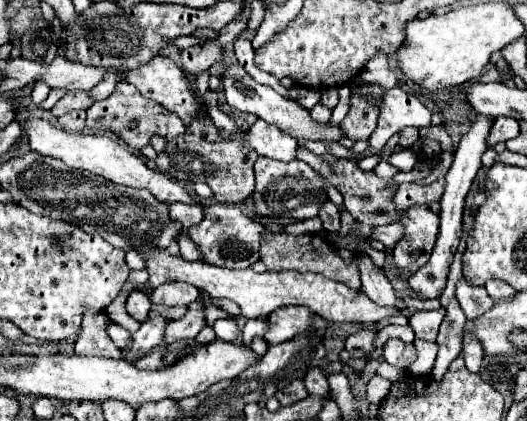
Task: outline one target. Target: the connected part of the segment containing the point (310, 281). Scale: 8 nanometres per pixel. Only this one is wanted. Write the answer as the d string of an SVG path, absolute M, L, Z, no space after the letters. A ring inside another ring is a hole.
M142 246L142 250L138 250L138 254L146 262L146 270L150 274L150 280L147 283L151 288L166 284L170 280L190 282L196 288L200 288L202 292L208 292L212 298L234 300L242 308L242 314L246 318L256 318L260 314L270 314L276 308L296 304L296 306L310 308L314 314L320 314L328 322L362 324L362 322L378 322L378 320L388 318L388 316L398 316L398 314L410 316L410 314L414 314L418 310L440 308L438 300L422 302L420 298L404 296L402 300L406 302L406 310L386 310L386 308L378 306L378 304L370 302L370 298L366 298L364 292L356 292L356 290L348 288L342 282L330 280L330 278L314 274L314 272L308 272L308 274L300 274L300 272L264 272L264 274L256 274L252 268L230 270L230 268L220 268L220 266L212 266L212 264L206 264L206 262L188 262L180 254L174 256L166 248L158 248L158 246Z

